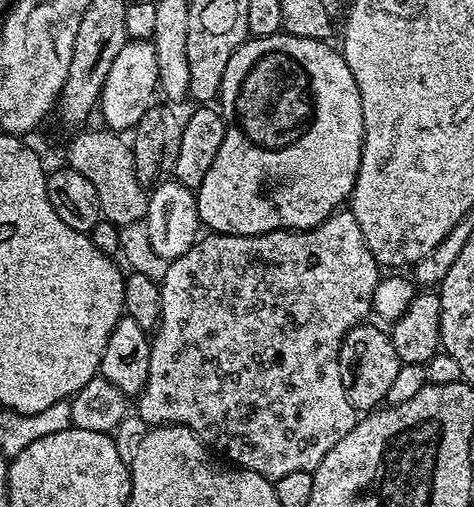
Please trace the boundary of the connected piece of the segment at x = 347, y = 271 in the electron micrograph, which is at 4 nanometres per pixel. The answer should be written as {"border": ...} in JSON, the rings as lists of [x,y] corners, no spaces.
{"border":[[[349,211],[333,213],[315,229],[277,229],[251,237],[215,232],[206,236],[195,241],[187,253],[169,262],[167,274],[160,282],[160,315],[150,342],[148,383],[144,383],[142,392],[136,397],[138,417],[147,421],[145,424],[150,427],[172,424],[188,427],[219,458],[271,479],[283,477],[292,471],[313,473],[320,459],[324,459],[324,455],[328,455],[328,451],[332,451],[332,447],[336,447],[336,443],[340,443],[340,439],[352,431],[356,420],[356,410],[341,382],[341,363],[338,360],[341,343],[350,329],[359,324],[360,319],[371,316],[374,292],[380,280],[378,260],[372,251],[368,251],[364,231],[360,231],[360,223],[356,223],[353,213]]]}

